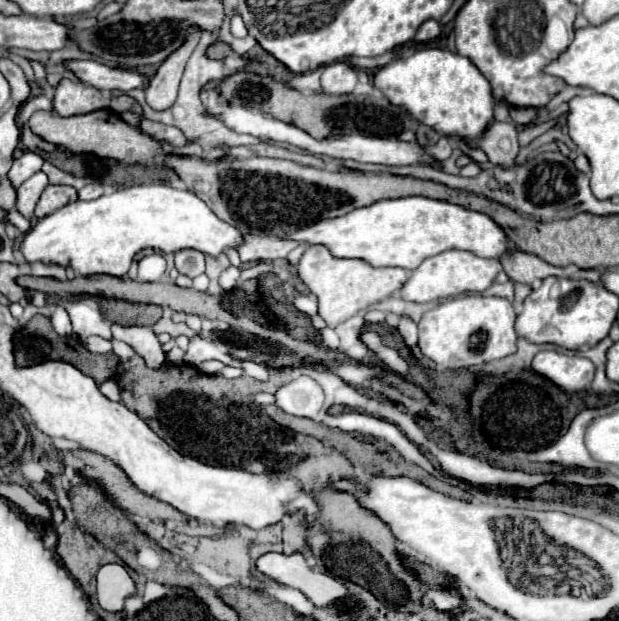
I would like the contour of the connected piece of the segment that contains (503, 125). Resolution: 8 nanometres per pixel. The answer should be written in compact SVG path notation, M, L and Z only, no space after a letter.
M513 120L493 122L493 126L487 128L485 134L479 138L477 146L487 154L491 164L497 164L501 168L513 168L517 164L515 160L521 150L517 136L519 130Z

